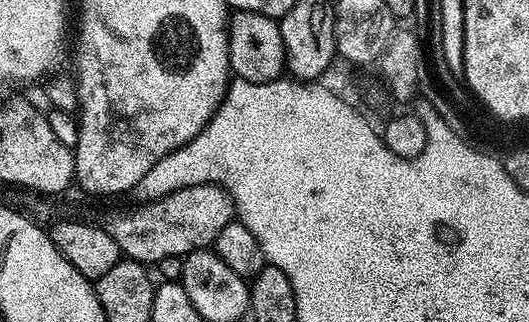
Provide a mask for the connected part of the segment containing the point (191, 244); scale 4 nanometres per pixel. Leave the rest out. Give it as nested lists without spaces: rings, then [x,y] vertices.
[[[195,184],[140,206],[134,212],[118,217],[113,224],[109,223],[107,230],[127,259],[137,260],[145,266],[153,266],[171,256],[183,258],[190,252],[211,249],[218,234],[222,234],[236,216],[236,203],[227,188],[219,184]]]

